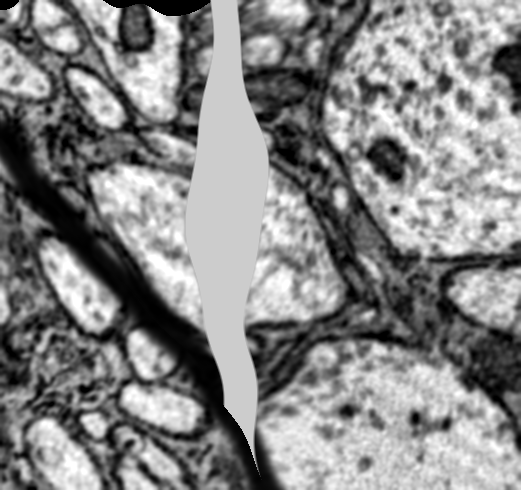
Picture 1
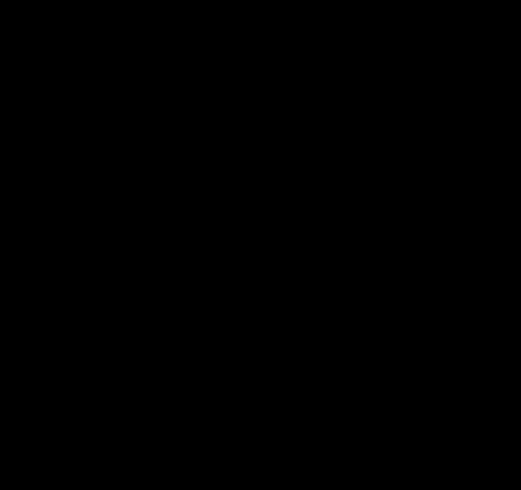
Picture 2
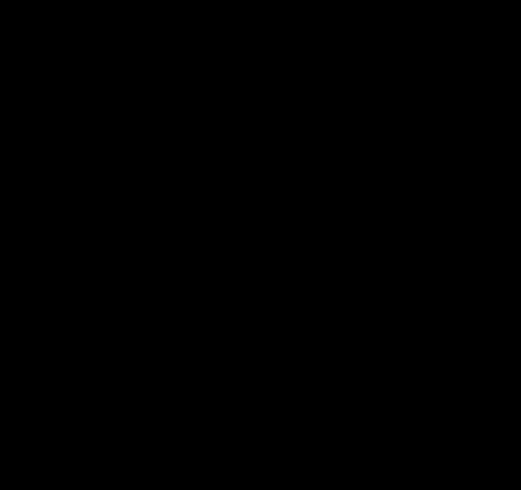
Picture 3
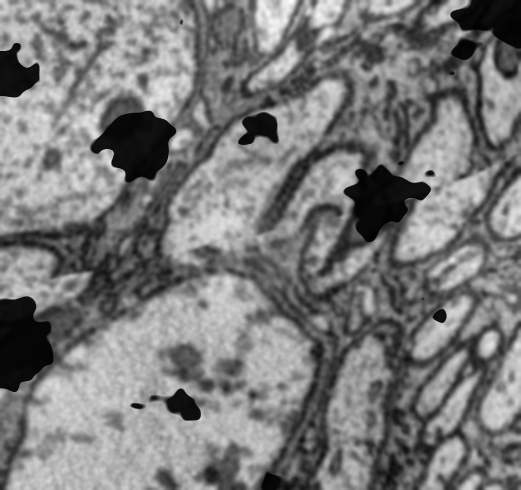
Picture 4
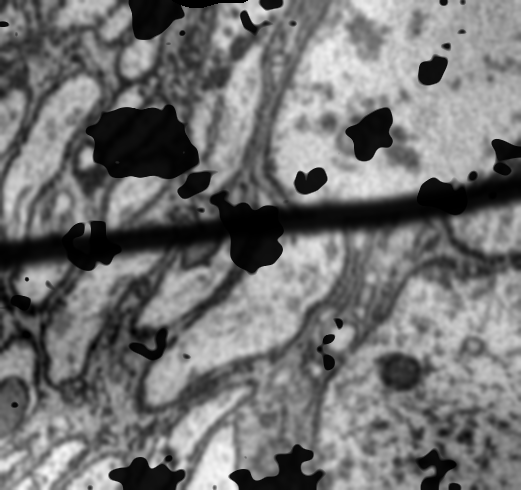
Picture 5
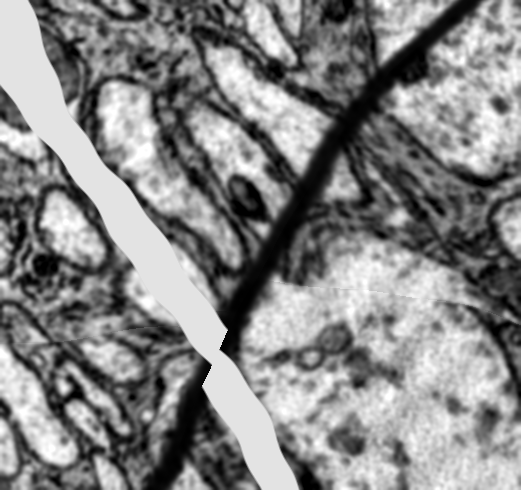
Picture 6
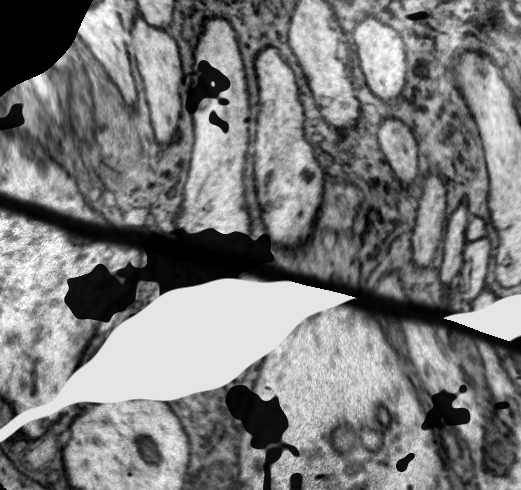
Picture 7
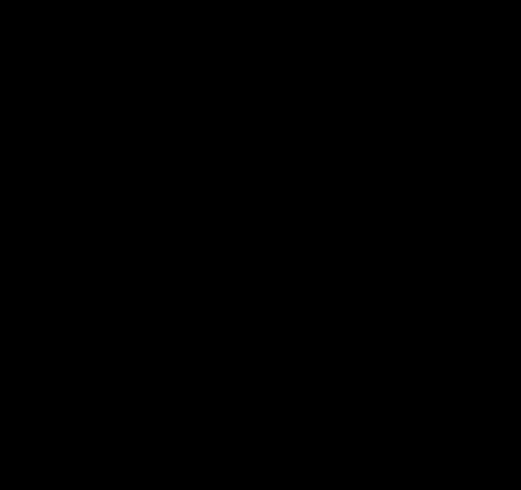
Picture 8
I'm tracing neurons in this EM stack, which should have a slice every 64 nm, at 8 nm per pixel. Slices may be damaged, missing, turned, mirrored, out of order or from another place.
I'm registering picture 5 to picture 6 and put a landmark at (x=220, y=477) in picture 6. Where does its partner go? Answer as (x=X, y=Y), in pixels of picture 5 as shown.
(x=294, y=14)

